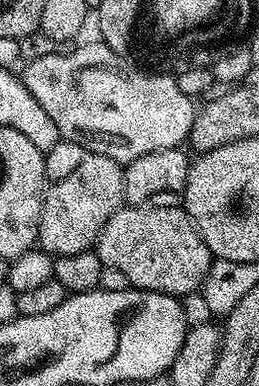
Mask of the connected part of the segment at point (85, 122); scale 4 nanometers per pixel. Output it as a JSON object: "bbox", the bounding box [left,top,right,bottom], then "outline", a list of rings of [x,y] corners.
{"bbox":[21,43,197,166],"outline":[[[94,43],[83,44],[72,52],[51,52],[48,56],[39,56],[29,61],[27,69],[21,72],[23,85],[29,94],[33,94],[33,98],[37,98],[37,102],[41,102],[45,114],[53,118],[60,137],[72,144],[85,146],[97,154],[105,154],[105,158],[116,160],[121,166],[153,150],[180,147],[191,135],[197,111],[196,101],[181,94],[181,86],[177,86],[174,75],[140,70],[119,57],[108,44]]]}

